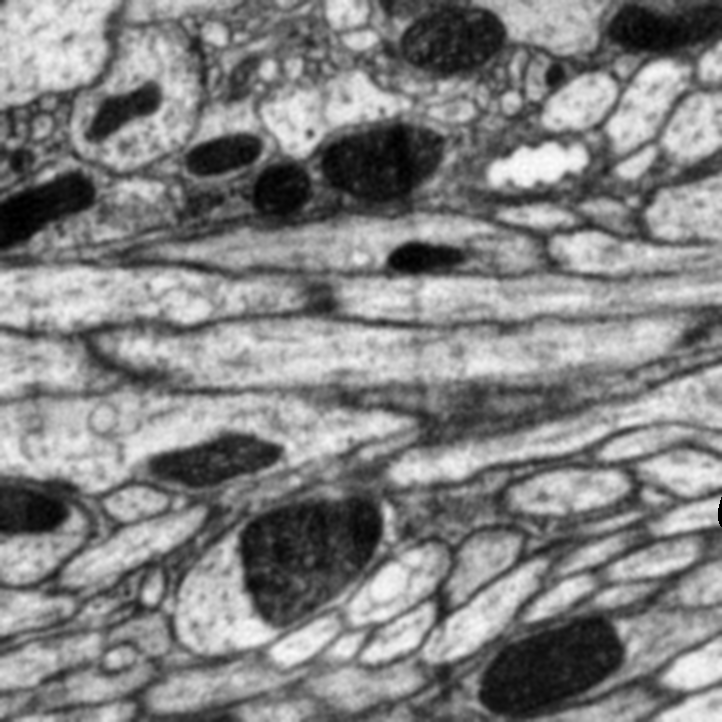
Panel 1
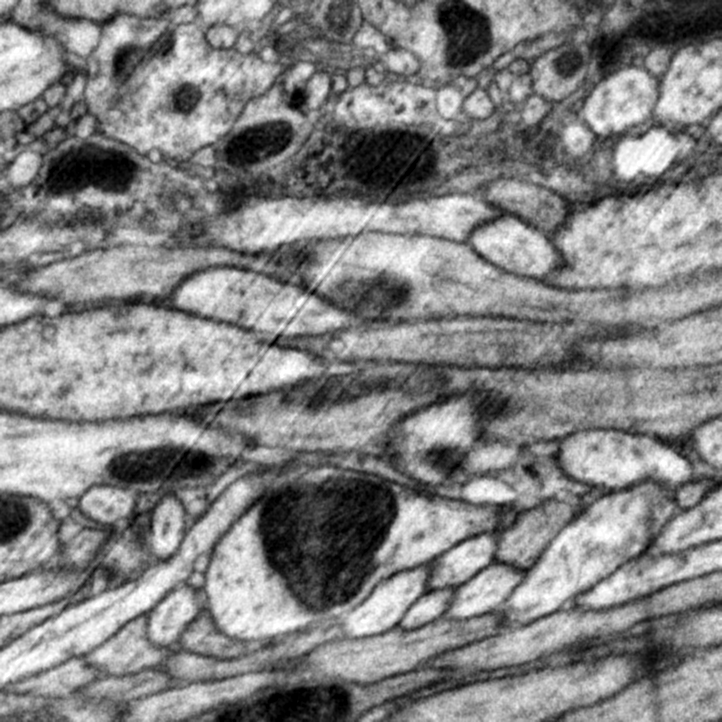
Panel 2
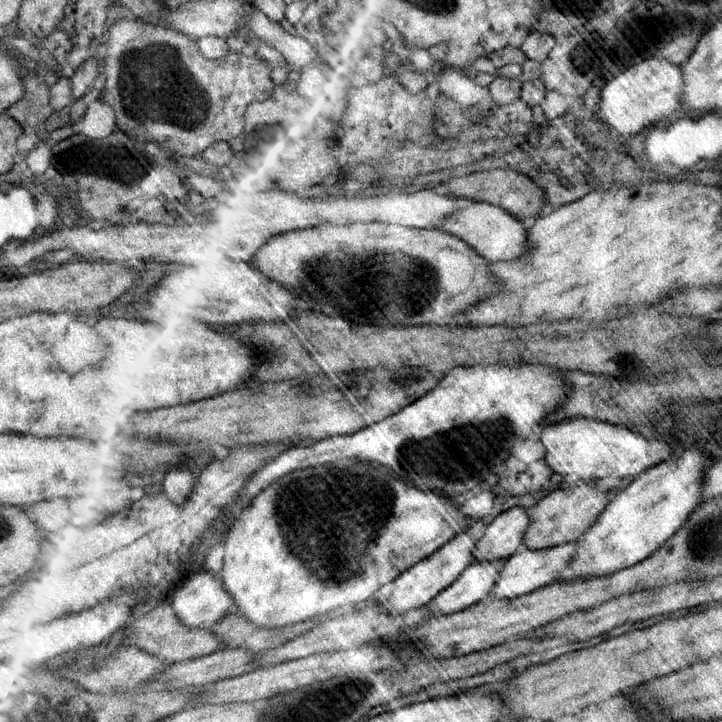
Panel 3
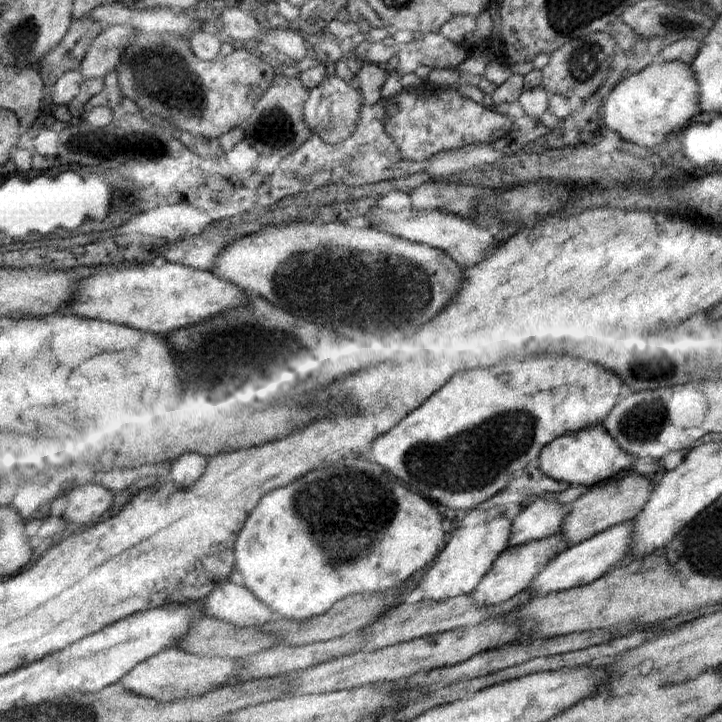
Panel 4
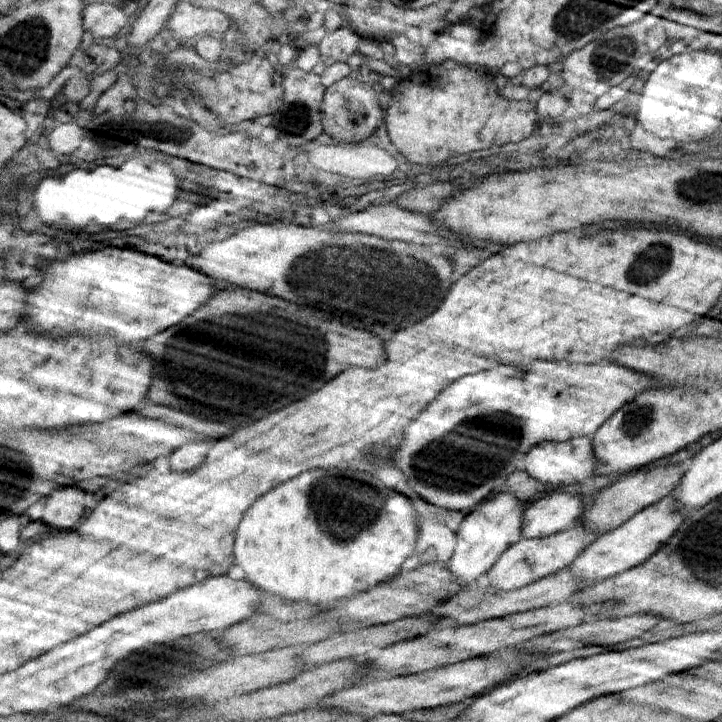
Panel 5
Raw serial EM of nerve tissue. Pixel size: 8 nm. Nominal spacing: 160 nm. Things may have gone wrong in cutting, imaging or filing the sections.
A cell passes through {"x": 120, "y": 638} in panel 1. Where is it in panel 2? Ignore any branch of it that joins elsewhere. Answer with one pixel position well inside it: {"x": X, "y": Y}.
{"x": 201, "y": 637}

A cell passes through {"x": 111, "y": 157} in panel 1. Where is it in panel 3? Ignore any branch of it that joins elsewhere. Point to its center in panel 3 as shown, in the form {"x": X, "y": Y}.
{"x": 156, "y": 80}

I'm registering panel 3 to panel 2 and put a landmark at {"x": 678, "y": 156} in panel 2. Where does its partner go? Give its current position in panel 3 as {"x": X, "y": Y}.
{"x": 681, "y": 150}

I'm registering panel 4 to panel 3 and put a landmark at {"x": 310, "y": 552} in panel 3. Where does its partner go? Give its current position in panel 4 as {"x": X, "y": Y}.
{"x": 315, "y": 557}

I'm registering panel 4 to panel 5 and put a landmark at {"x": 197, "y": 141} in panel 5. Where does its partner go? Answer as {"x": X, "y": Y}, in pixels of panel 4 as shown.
{"x": 189, "y": 142}

